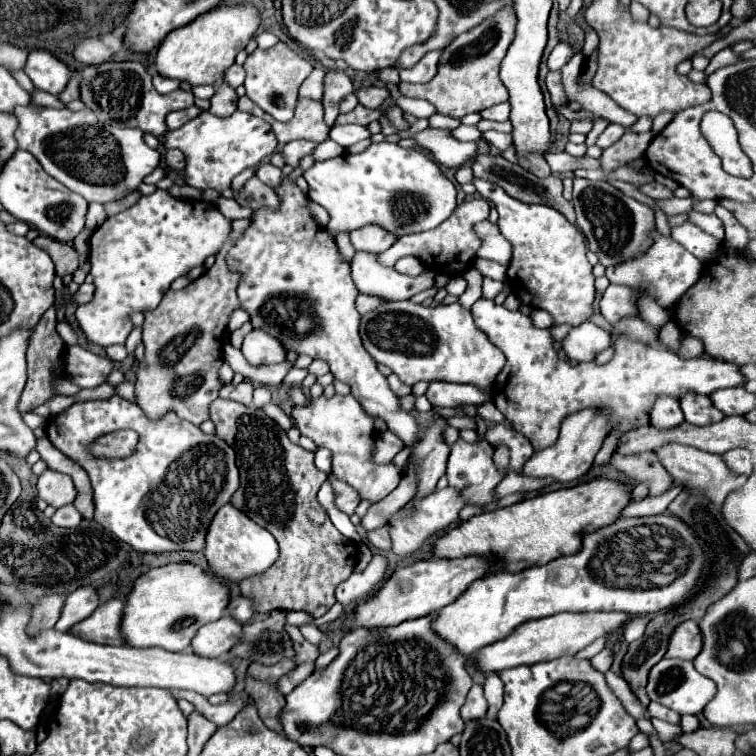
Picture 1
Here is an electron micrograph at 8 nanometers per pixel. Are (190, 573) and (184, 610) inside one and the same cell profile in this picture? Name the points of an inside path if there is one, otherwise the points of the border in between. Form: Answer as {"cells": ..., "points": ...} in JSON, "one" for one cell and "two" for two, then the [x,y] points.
{"cells":"one","points":[[193,592]]}

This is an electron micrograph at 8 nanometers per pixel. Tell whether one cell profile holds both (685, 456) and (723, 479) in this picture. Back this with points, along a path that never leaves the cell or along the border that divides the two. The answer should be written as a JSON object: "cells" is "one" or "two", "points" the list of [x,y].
{"cells":"one","points":[[708,461]]}

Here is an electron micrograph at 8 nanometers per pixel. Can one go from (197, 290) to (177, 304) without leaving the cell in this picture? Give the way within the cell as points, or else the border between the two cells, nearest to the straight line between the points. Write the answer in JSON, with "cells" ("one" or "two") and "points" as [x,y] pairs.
{"cells":"one","points":[[188,299]]}

